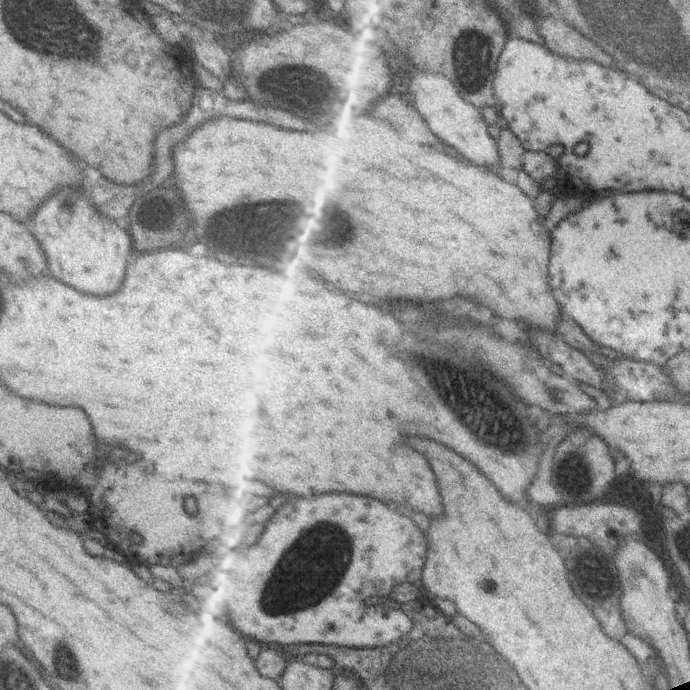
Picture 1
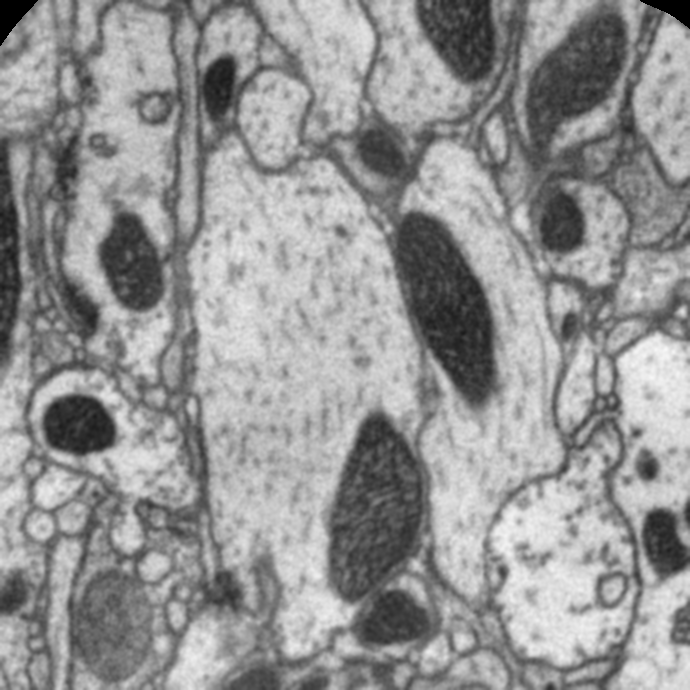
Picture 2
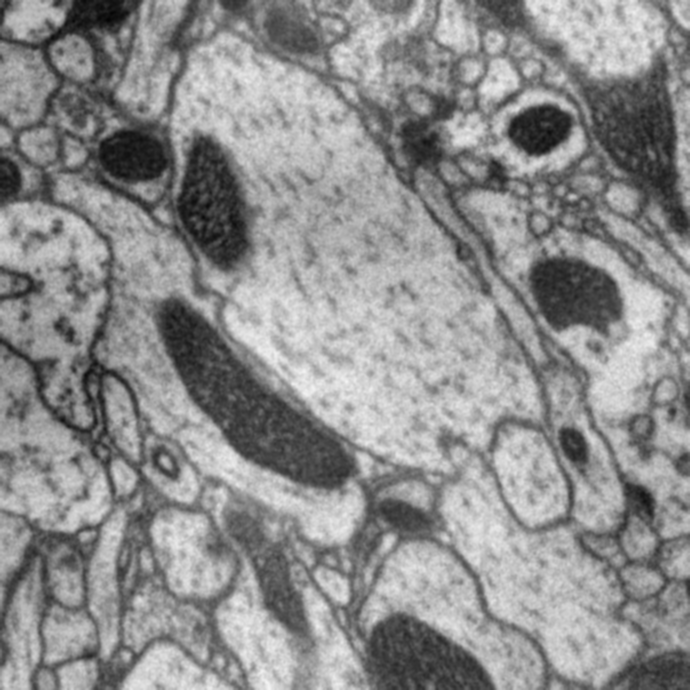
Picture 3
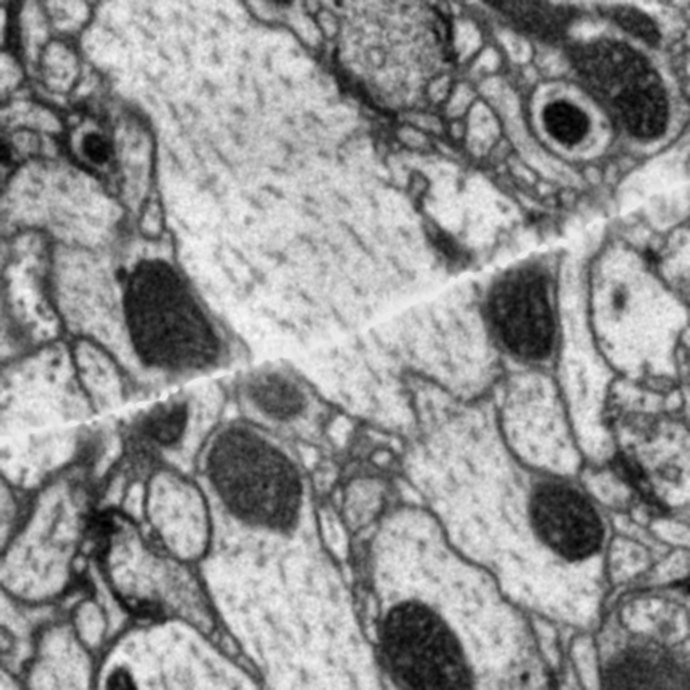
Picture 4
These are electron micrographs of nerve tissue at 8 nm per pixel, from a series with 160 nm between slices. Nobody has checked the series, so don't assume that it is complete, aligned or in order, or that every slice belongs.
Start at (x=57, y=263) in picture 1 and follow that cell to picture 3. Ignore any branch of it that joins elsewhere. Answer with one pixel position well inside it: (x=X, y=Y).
(x=525, y=463)

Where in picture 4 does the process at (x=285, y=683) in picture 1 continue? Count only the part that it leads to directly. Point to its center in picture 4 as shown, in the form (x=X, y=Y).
(x=482, y=129)

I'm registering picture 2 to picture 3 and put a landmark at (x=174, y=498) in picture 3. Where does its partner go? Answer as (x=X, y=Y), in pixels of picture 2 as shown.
(x=572, y=311)

